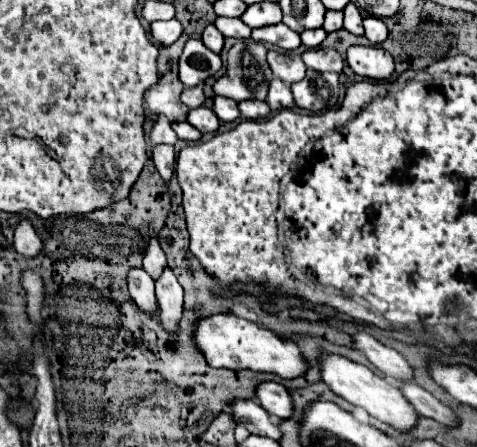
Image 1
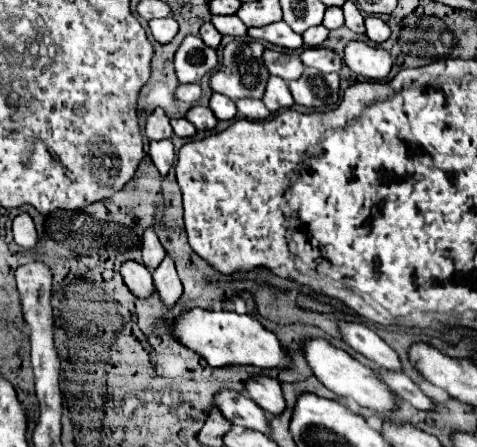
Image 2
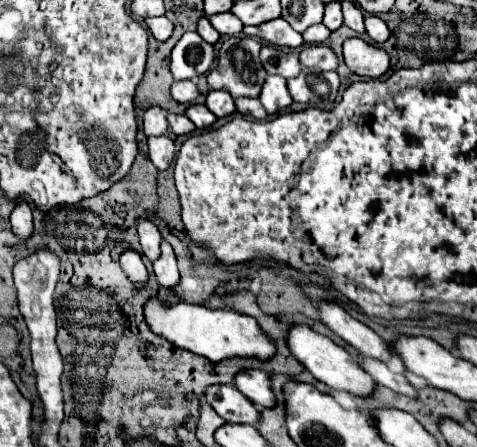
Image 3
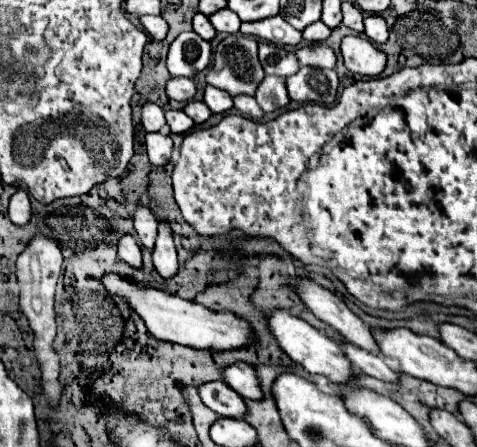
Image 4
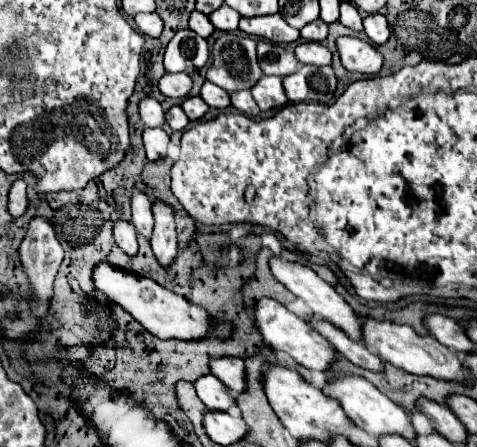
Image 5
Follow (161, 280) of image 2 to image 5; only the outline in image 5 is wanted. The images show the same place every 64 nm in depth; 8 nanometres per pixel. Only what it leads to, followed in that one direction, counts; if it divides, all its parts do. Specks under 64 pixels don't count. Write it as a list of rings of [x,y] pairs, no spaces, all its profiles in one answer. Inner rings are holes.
[[[154,202],[154,234],[152,234],[152,250],[154,258],[162,268],[168,268],[174,264],[178,254],[178,242],[176,242],[176,224],[174,224],[174,210],[164,202]]]

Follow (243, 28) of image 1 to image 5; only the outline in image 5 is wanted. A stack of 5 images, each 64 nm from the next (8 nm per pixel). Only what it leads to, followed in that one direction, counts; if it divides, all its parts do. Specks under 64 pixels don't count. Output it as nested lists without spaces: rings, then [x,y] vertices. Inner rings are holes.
[[[222,4],[216,12],[212,12],[210,16],[210,22],[218,28],[218,30],[224,30],[224,32],[234,32],[238,30],[238,20],[240,20],[240,14],[232,8],[228,8],[226,4]]]

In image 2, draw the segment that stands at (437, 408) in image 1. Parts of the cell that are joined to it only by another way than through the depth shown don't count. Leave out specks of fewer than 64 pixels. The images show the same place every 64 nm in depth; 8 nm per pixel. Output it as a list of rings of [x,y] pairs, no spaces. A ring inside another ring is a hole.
[[[380,370],[380,380],[386,382],[402,400],[410,402],[414,408],[424,410],[424,412],[432,412],[436,410],[436,404],[432,398],[428,398],[404,372],[384,372]]]

